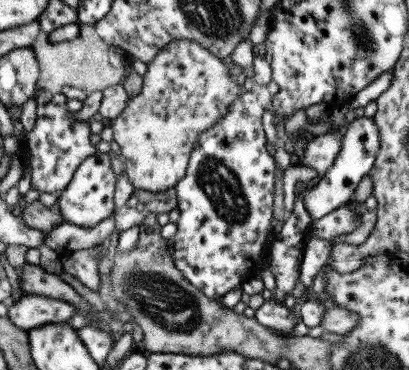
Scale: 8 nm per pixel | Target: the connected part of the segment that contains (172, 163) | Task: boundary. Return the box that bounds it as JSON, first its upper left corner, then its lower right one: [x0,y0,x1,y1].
[110,38,244,192]

